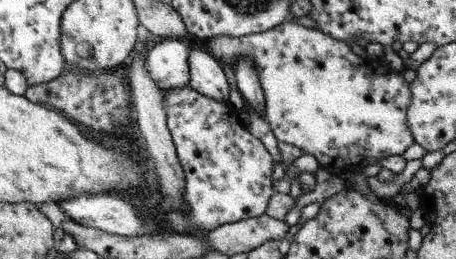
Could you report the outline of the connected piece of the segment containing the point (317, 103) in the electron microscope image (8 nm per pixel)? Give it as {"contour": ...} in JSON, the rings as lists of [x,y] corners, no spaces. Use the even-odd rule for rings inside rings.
{"contour":[[[291,20],[290,22],[283,22],[281,25],[269,31],[258,34],[249,34],[241,37],[217,36],[209,41],[202,41],[201,48],[209,55],[212,55],[220,64],[227,63],[232,69],[238,58],[254,58],[254,61],[257,62],[258,77],[261,81],[262,90],[266,98],[265,119],[274,131],[275,137],[279,142],[285,142],[297,147],[303,154],[312,155],[318,161],[318,165],[331,174],[336,176],[345,173],[355,174],[360,169],[363,169],[363,167],[373,165],[389,156],[403,156],[405,150],[416,143],[409,129],[406,116],[408,114],[408,107],[412,103],[412,91],[410,89],[410,84],[407,83],[402,76],[403,70],[399,72],[395,71],[386,60],[379,60],[370,56],[363,59],[351,50],[351,47],[346,41],[336,40],[328,36],[328,33],[322,32],[317,28],[305,27],[305,25]]]}

